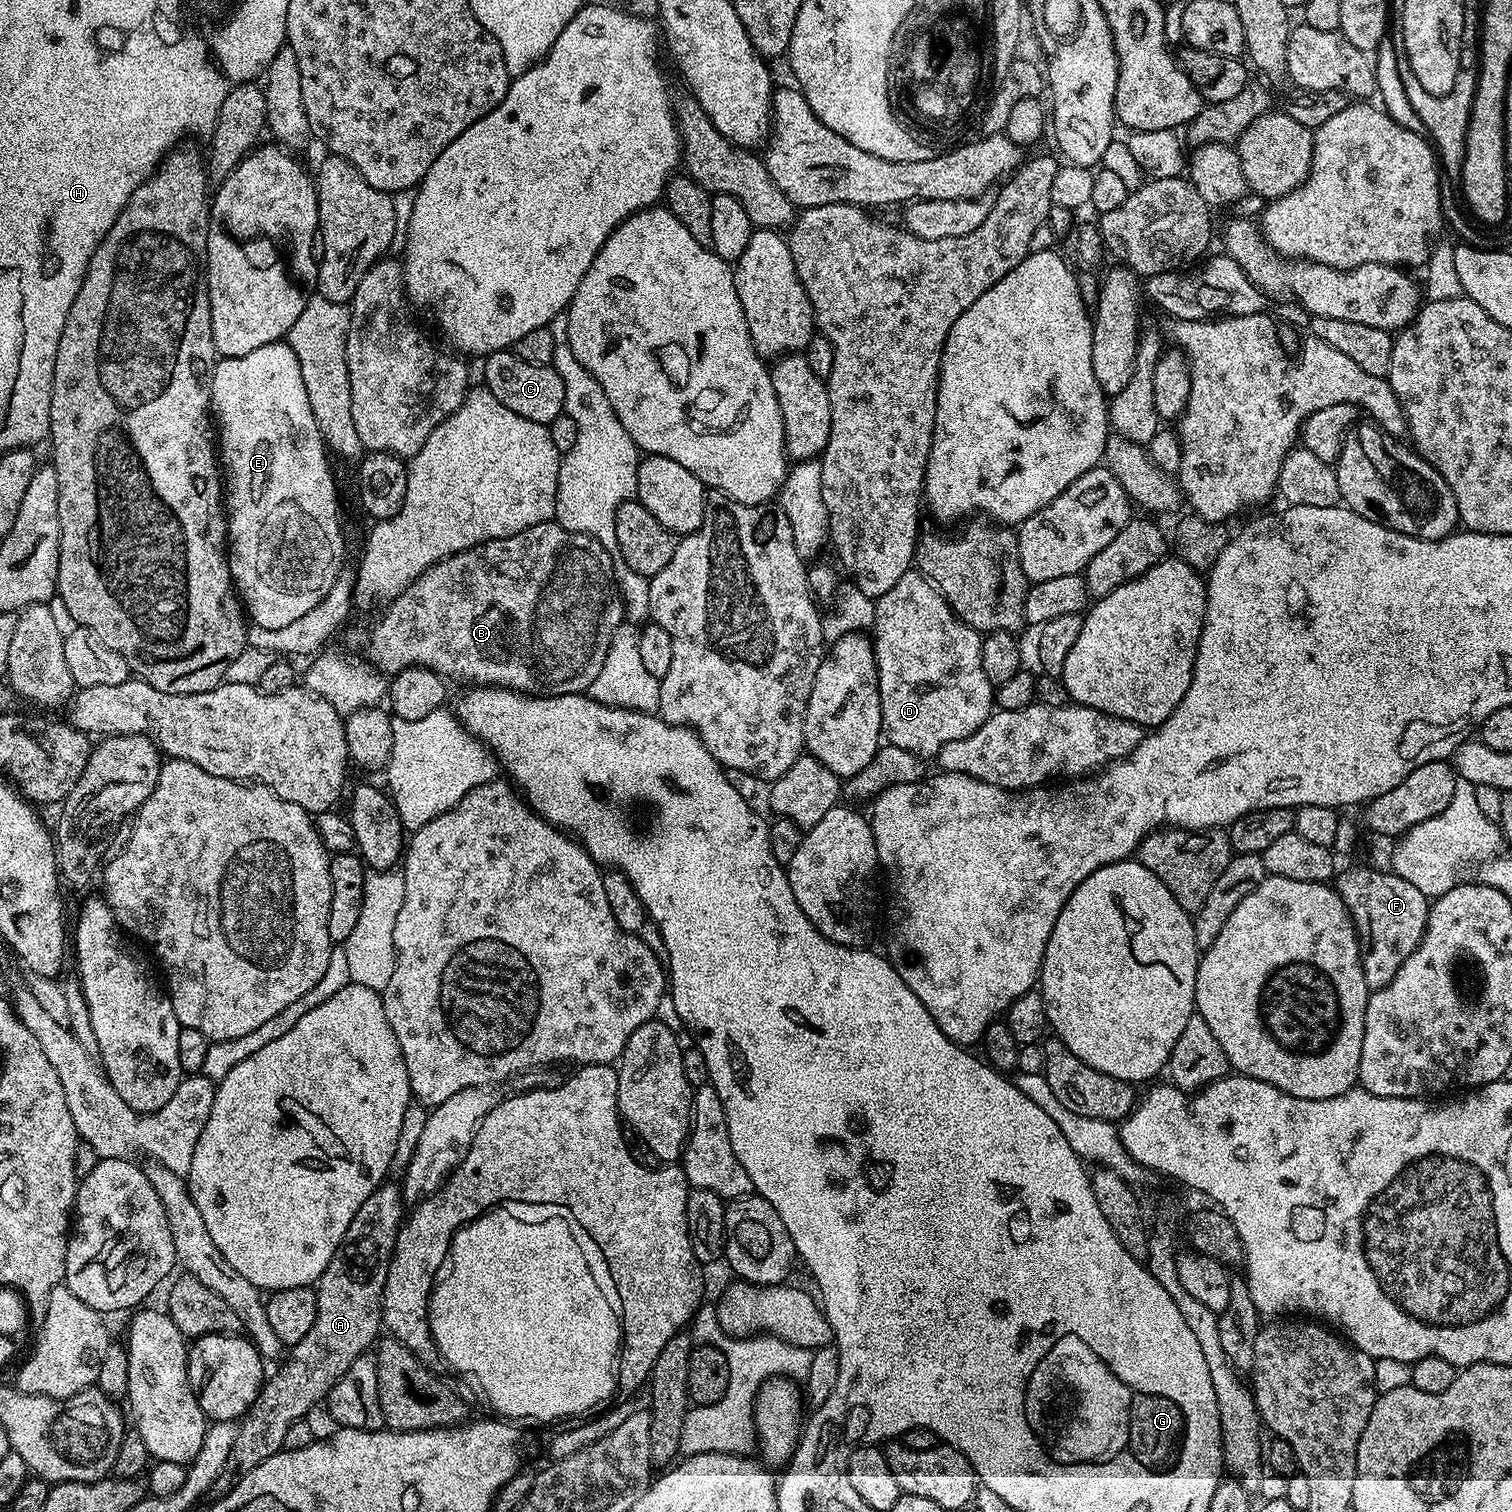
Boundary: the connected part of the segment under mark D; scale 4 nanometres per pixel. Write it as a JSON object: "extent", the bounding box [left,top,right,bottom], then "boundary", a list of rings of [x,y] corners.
{"extent":[874,570,994,758],"boundary":[[[910,570],[894,582],[886,594],[882,594],[876,601],[876,622],[874,625],[874,647],[876,650],[876,665],[878,666],[878,686],[880,687],[880,701],[882,702],[882,722],[884,723],[883,735],[887,743],[901,747],[902,750],[912,751],[914,755],[921,758],[935,757],[946,746],[946,742],[958,742],[958,738],[966,738],[982,726],[994,711],[994,686],[987,680],[986,672],[982,666],[982,636],[976,629],[968,624],[963,624],[954,614],[954,610],[946,602],[946,598],[935,586],[929,582],[919,570]]]}

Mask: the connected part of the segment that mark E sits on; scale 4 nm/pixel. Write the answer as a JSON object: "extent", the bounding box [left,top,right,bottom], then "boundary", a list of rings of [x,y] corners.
{"extent":[212,342,345,630],"boundary":[[[277,342],[258,346],[258,350],[250,350],[250,354],[230,356],[221,359],[212,372],[212,402],[214,420],[220,423],[218,428],[218,460],[222,465],[222,492],[226,497],[226,519],[228,522],[228,569],[232,575],[233,585],[242,601],[247,619],[255,627],[266,630],[282,630],[282,626],[290,626],[290,622],[298,622],[302,614],[310,614],[326,594],[330,594],[330,586],[345,571],[344,568],[344,528],[340,525],[340,492],[336,489],[336,476],[328,465],[329,449],[320,433],[318,422],[307,398],[306,385],[298,358],[287,342]]]}

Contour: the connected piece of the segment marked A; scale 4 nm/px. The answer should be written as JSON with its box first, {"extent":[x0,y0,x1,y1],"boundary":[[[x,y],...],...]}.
{"extent":[228,1183,406,1474],"boundary":[[[399,1183],[381,1184],[370,1198],[366,1198],[366,1202],[362,1202],[362,1210],[354,1214],[354,1222],[350,1222],[346,1230],[346,1238],[342,1238],[334,1258],[330,1258],[330,1266],[326,1266],[314,1285],[318,1298],[314,1326],[310,1326],[302,1342],[291,1345],[288,1361],[286,1356],[279,1365],[280,1372],[273,1376],[271,1373],[270,1378],[265,1379],[260,1396],[239,1425],[228,1459],[229,1473],[243,1474],[254,1470],[254,1466],[281,1451],[286,1430],[290,1430],[296,1420],[305,1419],[309,1415],[307,1412],[319,1400],[321,1403],[342,1374],[350,1370],[354,1358],[377,1343],[382,1332],[380,1311],[386,1274],[396,1245],[396,1233],[400,1231],[405,1216],[406,1204]]]}

